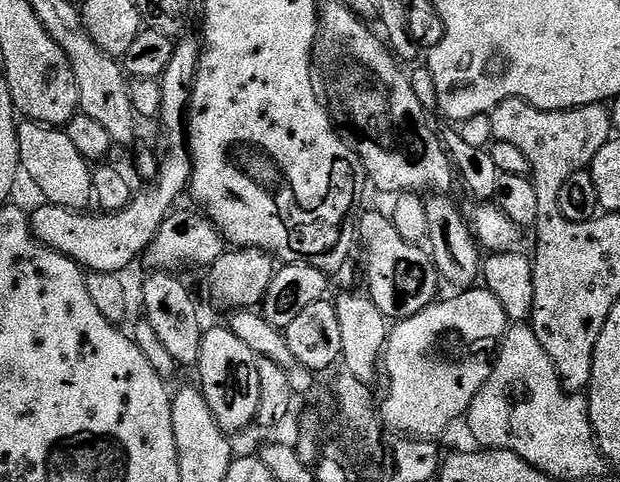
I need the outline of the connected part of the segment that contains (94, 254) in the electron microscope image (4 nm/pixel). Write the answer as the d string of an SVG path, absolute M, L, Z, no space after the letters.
M193 32L186 33L184 36L176 39L171 64L167 64L167 72L159 80L161 83L161 112L159 115L160 134L157 137L157 152L159 172L156 181L152 183L145 191L134 193L127 208L115 210L112 212L82 212L79 210L68 210L62 206L56 206L53 202L45 202L37 211L32 211L29 227L33 229L33 234L47 248L58 250L63 256L67 256L72 262L77 263L82 270L89 274L120 274L126 273L125 269L133 261L140 259L145 253L145 249L155 240L159 228L169 217L173 206L181 198L181 193L190 189L193 180L193 156L189 153L189 143L187 141L187 111L189 101L193 95L193 85L195 76L199 68L199 60L203 42L200 37L197 38Z

